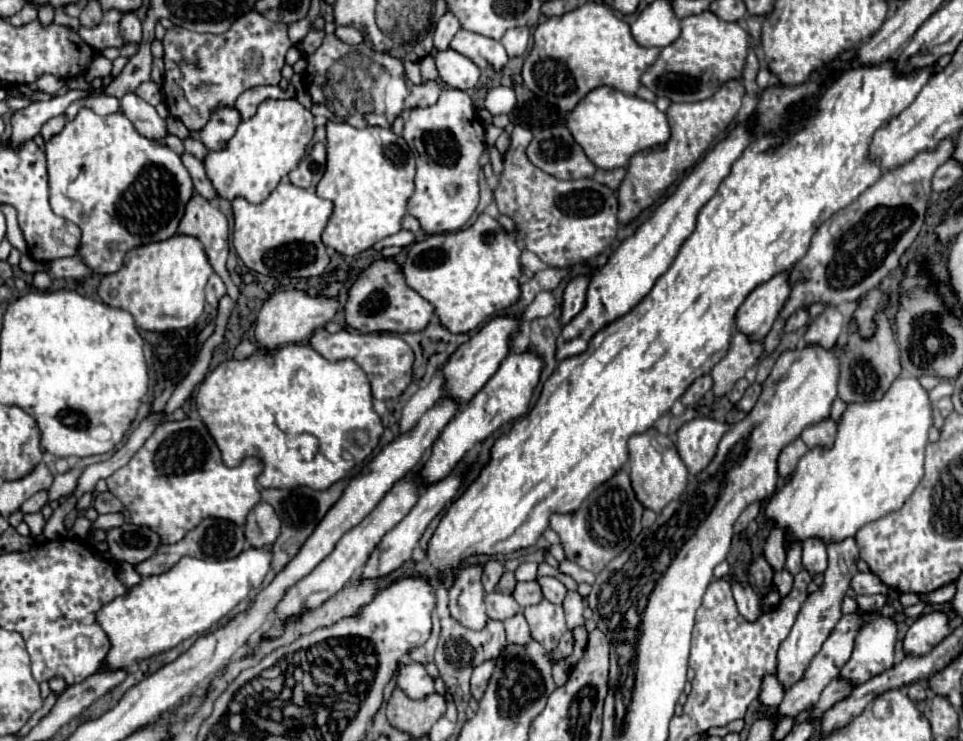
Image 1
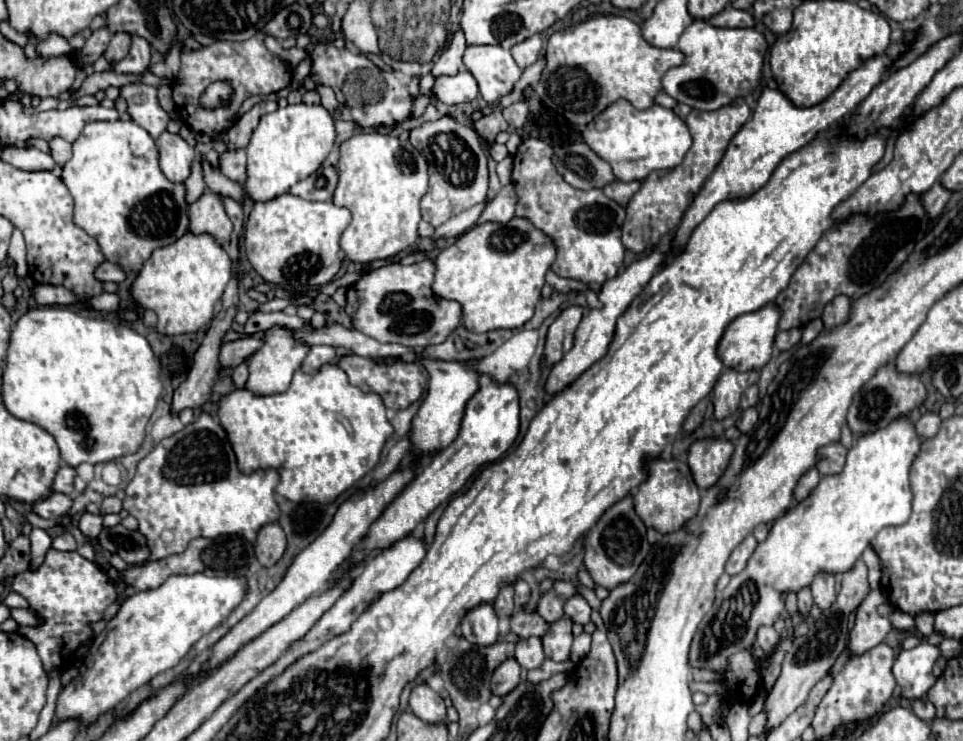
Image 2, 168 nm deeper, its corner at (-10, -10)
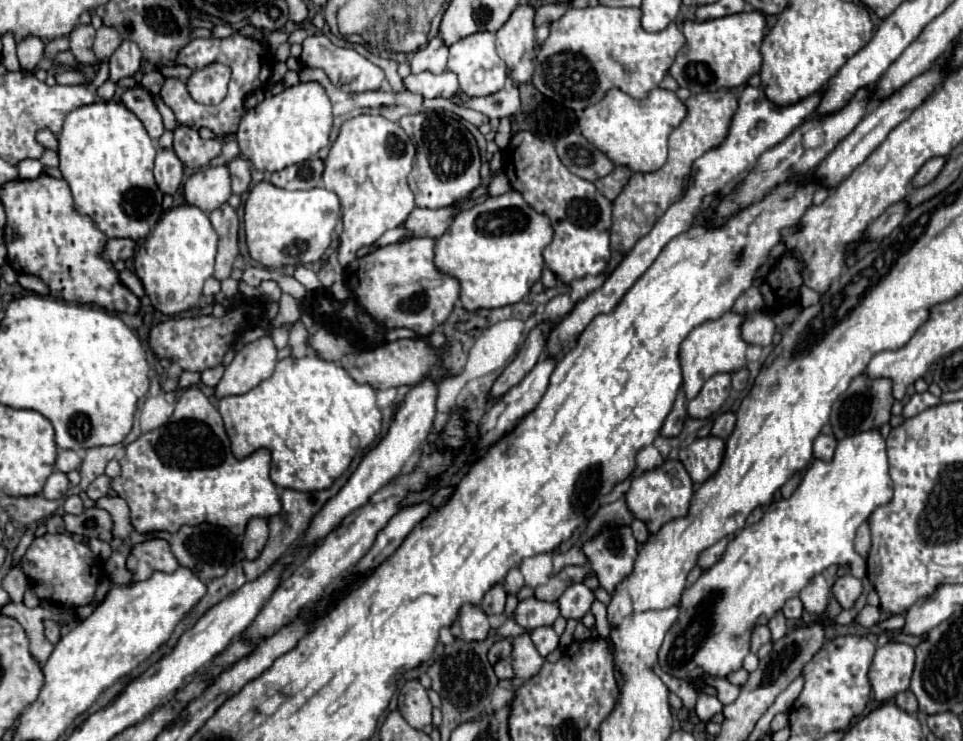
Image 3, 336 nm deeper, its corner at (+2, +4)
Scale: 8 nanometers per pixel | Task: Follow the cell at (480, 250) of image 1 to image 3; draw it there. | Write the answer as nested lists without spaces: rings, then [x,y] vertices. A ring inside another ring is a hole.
[[[507,191],[505,195],[491,197],[479,205],[475,205],[469,211],[459,213],[449,229],[435,241],[435,267],[457,279],[461,285],[461,303],[467,311],[477,311],[477,309],[497,309],[505,305],[519,303],[531,289],[535,281],[541,279],[541,269],[543,269],[543,249],[551,243],[553,239],[553,229],[549,223],[547,215],[537,213],[531,209],[523,197],[517,191]]]

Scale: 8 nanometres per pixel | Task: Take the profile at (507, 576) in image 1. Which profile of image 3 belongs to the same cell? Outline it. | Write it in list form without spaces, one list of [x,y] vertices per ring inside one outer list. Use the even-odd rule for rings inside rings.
[[[513,567],[509,573],[507,573],[507,577],[503,579],[503,589],[507,591],[507,593],[517,593],[525,583],[523,583],[523,575],[519,573],[519,569],[517,567]]]

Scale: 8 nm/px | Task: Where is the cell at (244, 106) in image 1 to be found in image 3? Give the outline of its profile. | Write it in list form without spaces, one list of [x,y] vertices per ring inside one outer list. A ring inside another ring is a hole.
[[[177,125],[173,147],[187,167],[205,167],[213,157],[221,155],[223,145],[229,141],[237,141],[237,135],[231,133],[225,137],[213,137],[205,141],[193,128]]]

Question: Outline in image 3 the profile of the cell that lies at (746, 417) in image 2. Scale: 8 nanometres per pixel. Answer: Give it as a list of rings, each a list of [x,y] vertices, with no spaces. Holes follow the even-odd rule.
[[[725,411],[721,413],[715,423],[713,423],[713,429],[711,429],[711,435],[715,437],[721,437],[721,439],[727,439],[731,435],[731,429],[735,427],[735,413],[733,411]]]

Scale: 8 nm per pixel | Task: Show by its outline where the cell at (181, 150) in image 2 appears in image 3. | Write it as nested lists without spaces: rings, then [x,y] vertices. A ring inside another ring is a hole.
[[[173,147],[157,149],[155,157],[155,181],[163,193],[175,193],[181,187],[183,161],[177,157]]]

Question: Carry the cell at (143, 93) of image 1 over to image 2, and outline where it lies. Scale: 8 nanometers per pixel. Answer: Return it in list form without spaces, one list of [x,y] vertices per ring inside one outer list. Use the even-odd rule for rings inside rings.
[[[143,83],[123,85],[121,97],[127,99],[127,111],[131,119],[141,125],[153,139],[157,139],[163,131],[167,131],[169,115],[161,109],[157,101],[157,89]]]

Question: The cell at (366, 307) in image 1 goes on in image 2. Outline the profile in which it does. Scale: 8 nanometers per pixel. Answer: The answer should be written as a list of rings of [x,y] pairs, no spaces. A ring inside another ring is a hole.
[[[423,259],[413,265],[387,265],[363,275],[347,289],[347,305],[353,327],[381,343],[401,343],[411,347],[439,345],[461,323],[461,305],[437,297],[431,289],[435,281],[435,263]]]

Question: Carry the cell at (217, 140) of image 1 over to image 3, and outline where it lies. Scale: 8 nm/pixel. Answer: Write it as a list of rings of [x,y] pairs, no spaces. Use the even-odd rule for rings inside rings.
[[[235,157],[227,163],[227,169],[231,173],[231,187],[233,193],[241,195],[249,189],[249,181],[251,181],[251,165],[249,161],[245,161],[243,157]]]

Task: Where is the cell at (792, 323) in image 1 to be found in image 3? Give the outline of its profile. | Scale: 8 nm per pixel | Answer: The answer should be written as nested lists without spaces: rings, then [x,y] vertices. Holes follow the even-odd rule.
[[[751,313],[747,321],[743,321],[743,339],[749,345],[771,345],[775,335],[775,323],[767,313]]]

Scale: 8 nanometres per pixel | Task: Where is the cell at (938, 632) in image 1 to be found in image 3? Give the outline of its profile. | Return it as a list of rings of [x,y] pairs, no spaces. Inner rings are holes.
[[[885,643],[877,647],[871,663],[869,681],[877,701],[889,701],[905,691],[915,667],[915,649],[907,643]]]

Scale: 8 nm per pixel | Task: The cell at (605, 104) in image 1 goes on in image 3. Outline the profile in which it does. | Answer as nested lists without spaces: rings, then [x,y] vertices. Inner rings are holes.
[[[611,89],[605,97],[589,105],[581,119],[579,129],[587,141],[591,141],[601,153],[605,153],[615,165],[625,165],[631,171],[651,173],[661,169],[667,161],[667,137],[685,117],[685,105],[673,91],[653,89],[645,99],[633,99],[621,89]]]

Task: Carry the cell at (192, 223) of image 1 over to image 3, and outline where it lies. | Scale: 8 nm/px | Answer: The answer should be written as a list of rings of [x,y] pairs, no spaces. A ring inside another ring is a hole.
[[[205,167],[193,173],[183,185],[183,199],[205,213],[219,209],[231,195],[231,179],[227,167]]]

